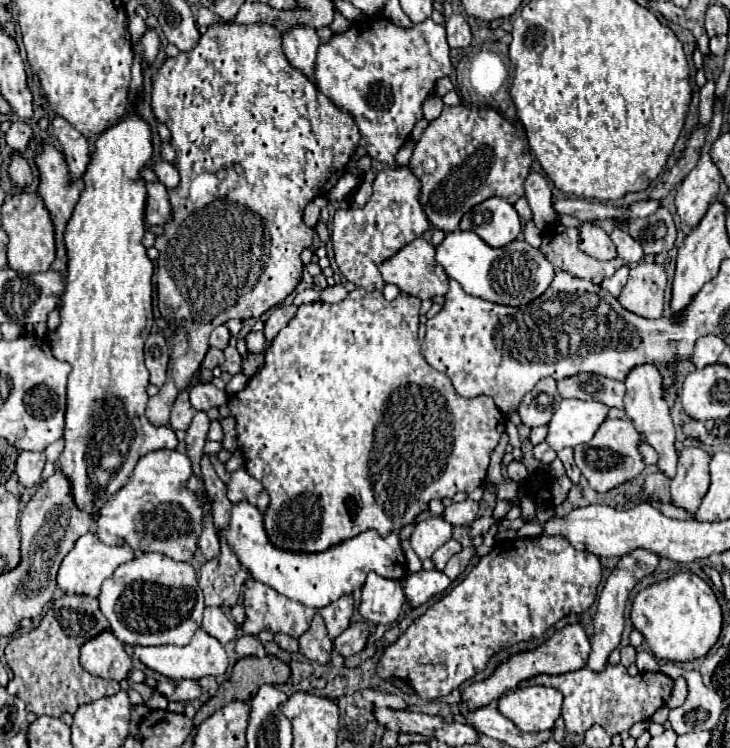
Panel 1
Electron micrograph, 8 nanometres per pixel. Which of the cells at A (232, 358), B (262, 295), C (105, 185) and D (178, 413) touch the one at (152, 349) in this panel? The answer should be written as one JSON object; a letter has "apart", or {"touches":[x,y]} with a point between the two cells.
{"A":"apart","B":{"touches":[168,360]},"C":{"touches":[143,358]},"D":"apart"}

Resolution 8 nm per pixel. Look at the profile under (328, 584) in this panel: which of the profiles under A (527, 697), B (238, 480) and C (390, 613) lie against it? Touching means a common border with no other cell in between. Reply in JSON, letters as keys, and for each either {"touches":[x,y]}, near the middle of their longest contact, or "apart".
{"A":"apart","B":{"touches":[249,502]},"C":{"touches":[379,575]}}

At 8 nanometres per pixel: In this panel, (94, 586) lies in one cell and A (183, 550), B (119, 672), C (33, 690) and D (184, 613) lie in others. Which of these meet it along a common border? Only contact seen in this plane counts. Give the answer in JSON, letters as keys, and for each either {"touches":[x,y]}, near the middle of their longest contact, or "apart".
{"A":{"touches":[112,545]},"B":"apart","C":{"touches":[79,594]},"D":{"touches":[112,573]}}

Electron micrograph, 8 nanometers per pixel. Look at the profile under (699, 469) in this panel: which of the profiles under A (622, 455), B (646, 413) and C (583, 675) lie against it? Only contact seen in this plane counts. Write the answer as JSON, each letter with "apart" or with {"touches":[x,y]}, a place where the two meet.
{"A":"apart","B":{"touches":[676,465]},"C":"apart"}

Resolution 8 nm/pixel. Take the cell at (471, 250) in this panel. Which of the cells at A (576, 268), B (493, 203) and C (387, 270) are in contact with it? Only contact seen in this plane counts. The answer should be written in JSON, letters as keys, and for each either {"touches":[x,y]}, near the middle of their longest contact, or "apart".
{"A":{"touches":[548,258]},"B":{"touches":[484,240]},"C":{"touches":[440,264]}}

